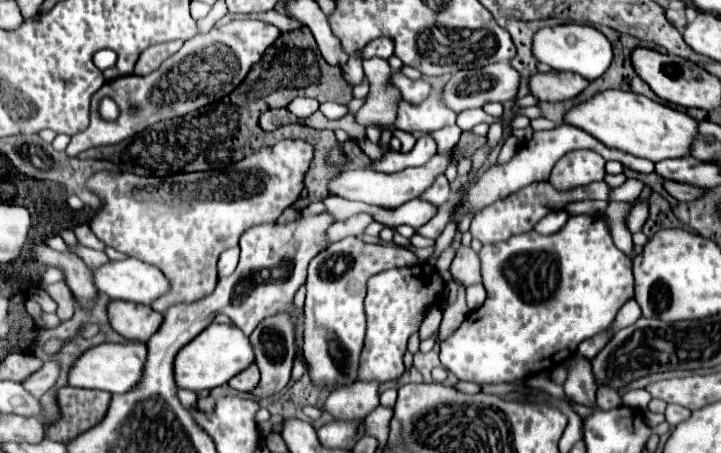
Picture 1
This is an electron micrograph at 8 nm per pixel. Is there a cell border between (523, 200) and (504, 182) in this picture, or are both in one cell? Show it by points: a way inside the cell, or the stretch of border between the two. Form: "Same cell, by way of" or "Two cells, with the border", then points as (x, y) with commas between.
Two cells, with the border (473, 213), (479, 213), (479, 210), (486, 208), (489, 204), (507, 198), (509, 194), (518, 192), (521, 188), (533, 182), (548, 181)

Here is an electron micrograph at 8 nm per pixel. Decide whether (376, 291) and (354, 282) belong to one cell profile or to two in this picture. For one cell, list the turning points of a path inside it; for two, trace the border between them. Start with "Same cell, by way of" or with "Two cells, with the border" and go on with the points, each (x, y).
Two cells, with the border (358, 369), (359, 356), (361, 355), (366, 335), (364, 299), (366, 298), (369, 278), (385, 270), (405, 266), (413, 267), (419, 263)

